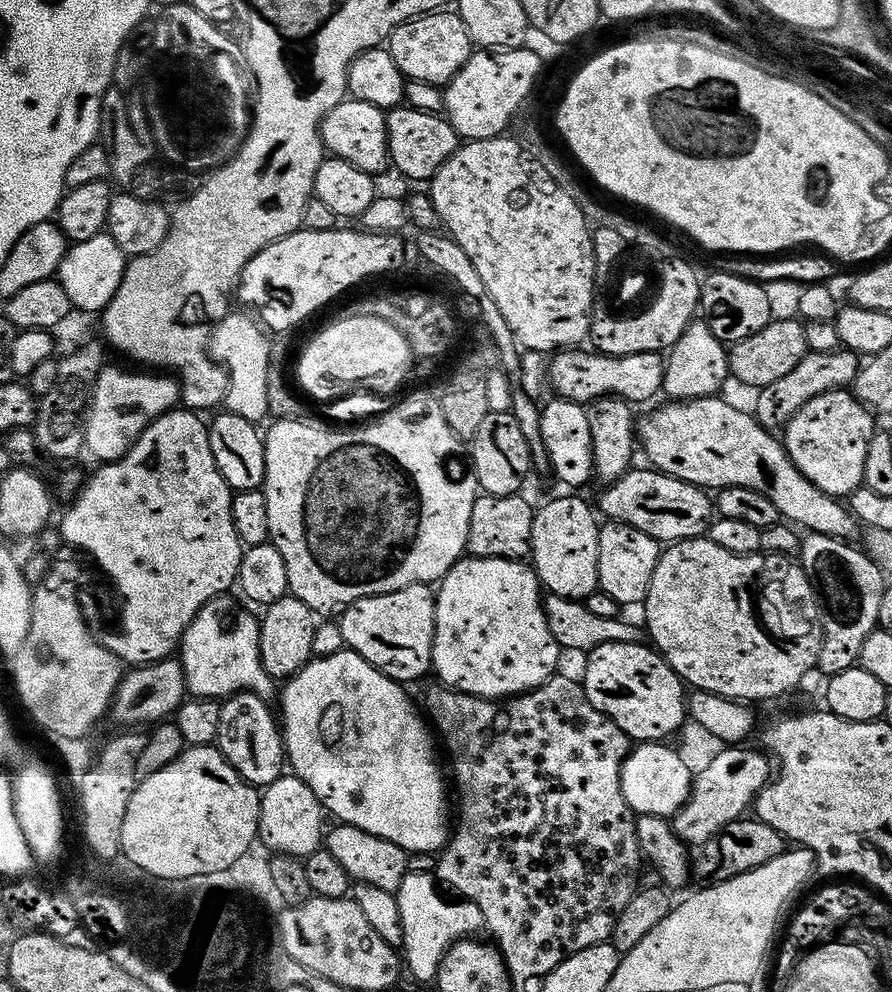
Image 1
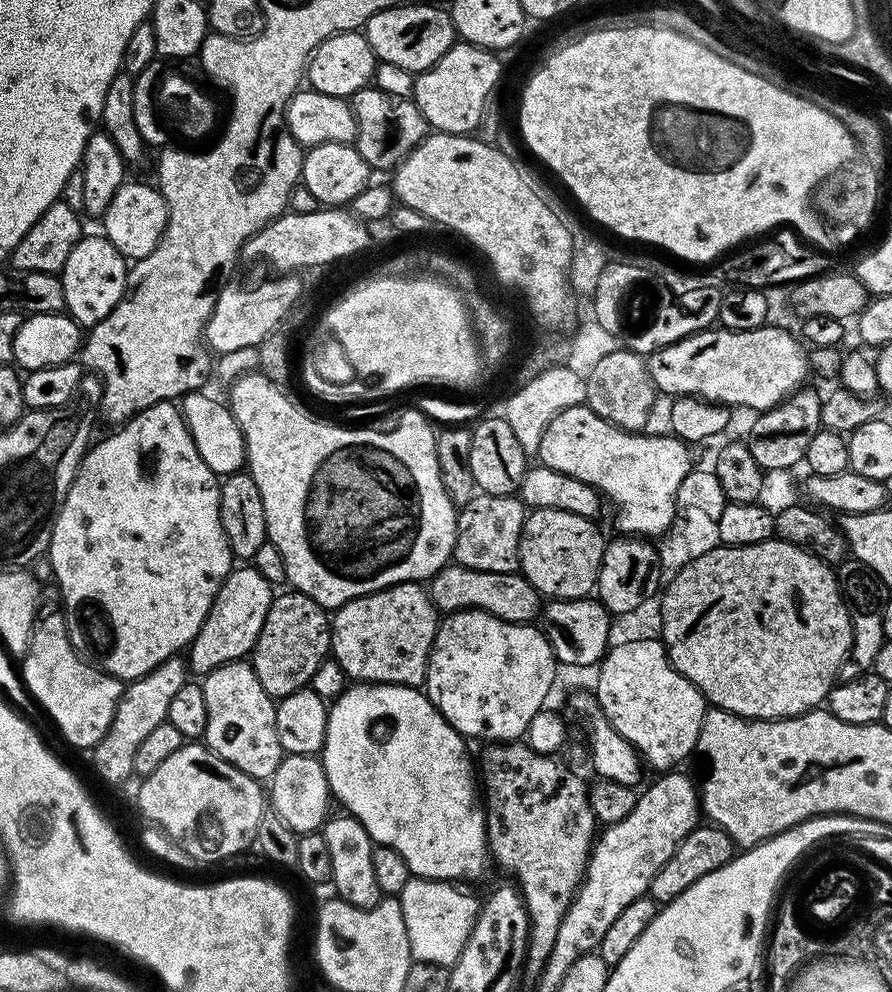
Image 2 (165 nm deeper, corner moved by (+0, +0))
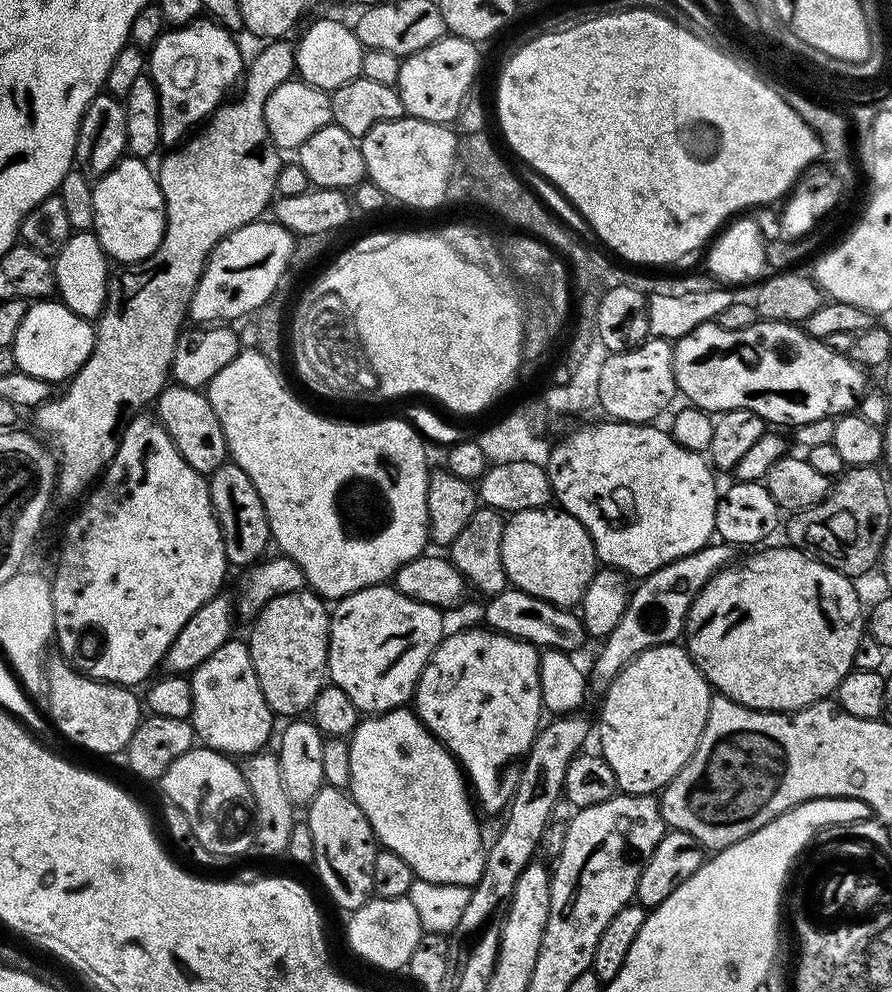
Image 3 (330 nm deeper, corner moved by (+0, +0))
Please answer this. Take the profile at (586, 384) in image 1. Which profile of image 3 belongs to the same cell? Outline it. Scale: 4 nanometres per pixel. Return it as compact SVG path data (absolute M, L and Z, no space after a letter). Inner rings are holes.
M757 319L756 323L746 326L742 330L726 330L721 324L715 322L703 324L694 330L690 330L690 334L686 334L681 340L677 340L672 344L672 357L674 358L674 378L676 379L679 395L681 397L685 396L688 399L685 401L691 407L700 408L709 414L719 414L730 410L738 410L739 408L750 410L754 414L761 416L769 425L792 424L791 426L799 426L801 424L812 424L818 419L836 418L841 414L851 413L857 407L858 398L865 395L866 392L866 387L864 388L865 369L854 363L847 354L832 351L827 342L808 335L800 324L787 324L781 320Z

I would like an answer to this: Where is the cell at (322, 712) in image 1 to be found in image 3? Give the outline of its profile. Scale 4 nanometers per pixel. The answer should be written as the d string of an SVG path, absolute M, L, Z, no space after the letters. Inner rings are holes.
M405 706L395 708L389 712L372 714L367 718L361 719L357 727L351 732L348 749L350 750L350 782L348 783L347 791L350 793L352 801L362 810L362 814L366 814L366 818L376 835L379 847L398 854L398 858L403 858L410 865L410 870L418 880L425 880L428 883L456 884L459 887L469 887L476 884L478 878L482 878L485 849L482 844L480 848L480 824L476 821L477 809L474 807L474 800L470 795L470 785L464 775L464 769L453 758L451 752L448 751L448 747L420 721L415 711L411 707Z

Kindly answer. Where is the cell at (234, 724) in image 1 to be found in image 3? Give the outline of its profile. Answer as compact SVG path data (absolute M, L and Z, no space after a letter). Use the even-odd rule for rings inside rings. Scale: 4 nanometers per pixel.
M229 638L202 666L190 674L194 690L194 710L191 714L192 729L203 747L213 748L232 758L243 758L251 752L259 752L268 739L273 739L274 714L262 698L262 686L258 686L258 674L254 674L254 662L243 639Z

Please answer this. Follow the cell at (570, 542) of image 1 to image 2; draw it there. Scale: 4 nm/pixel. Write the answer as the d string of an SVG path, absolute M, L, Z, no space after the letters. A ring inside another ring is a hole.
M538 508L525 515L519 571L540 591L541 597L582 600L595 589L606 543L598 524L595 519L558 509Z

